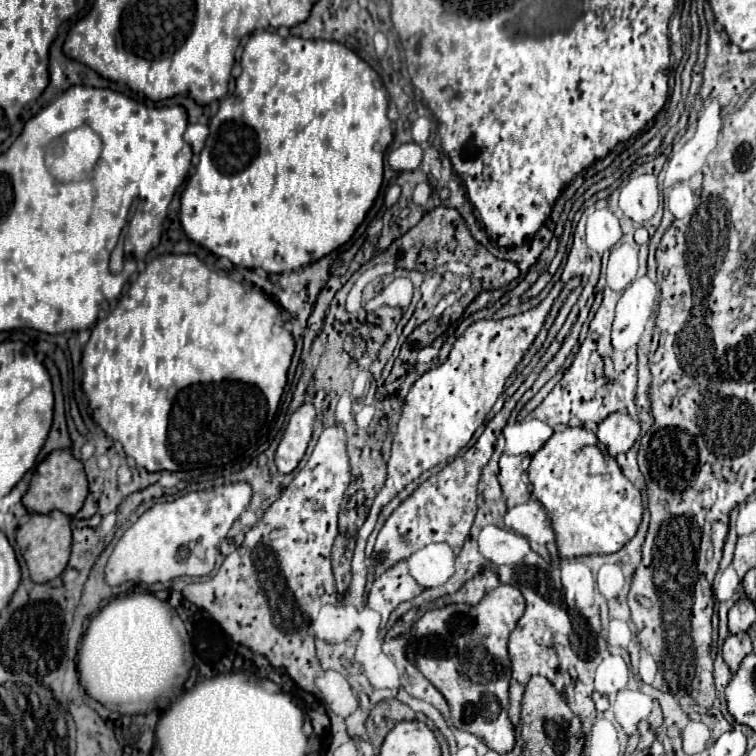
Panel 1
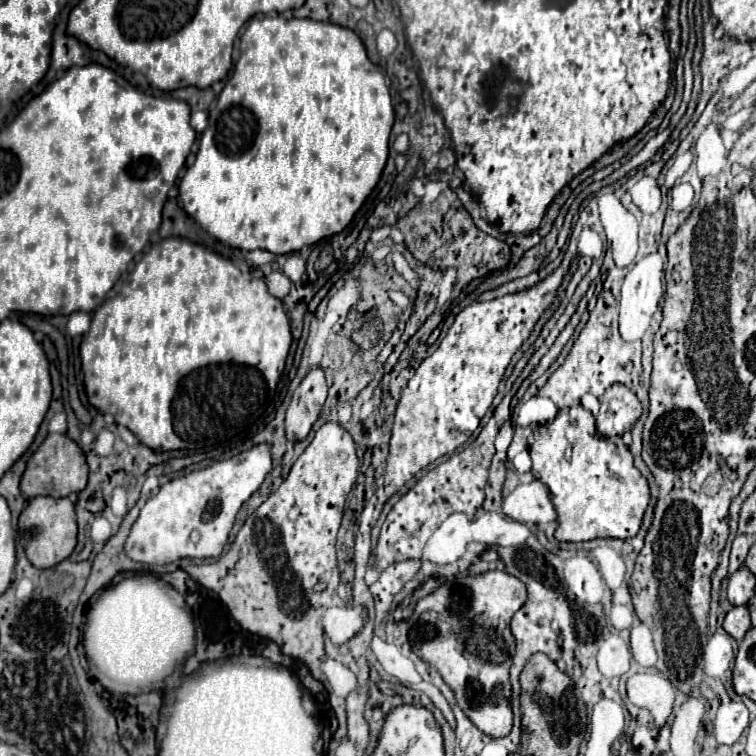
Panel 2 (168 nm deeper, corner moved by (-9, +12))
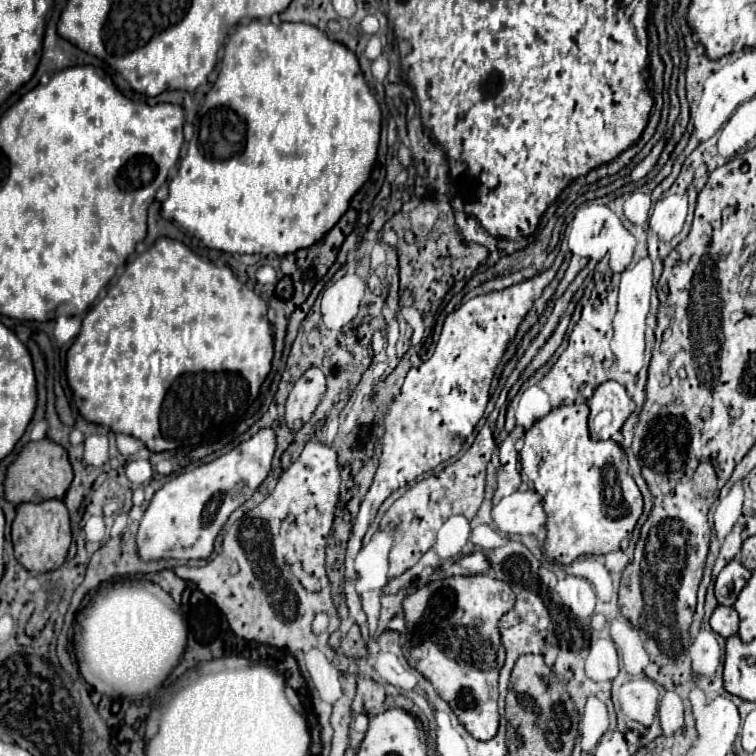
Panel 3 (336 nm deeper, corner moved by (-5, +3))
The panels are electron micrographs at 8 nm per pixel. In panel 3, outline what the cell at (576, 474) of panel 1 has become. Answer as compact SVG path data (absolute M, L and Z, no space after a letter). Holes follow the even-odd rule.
M574 403L552 409L546 417L538 419L524 433L524 447L520 451L522 473L530 479L532 487L542 495L542 505L548 515L544 549L548 557L562 565L572 563L582 555L606 555L612 551L626 551L632 539L636 521L642 515L642 493L628 473L628 459L624 449L614 441L594 441L588 433L588 405Z

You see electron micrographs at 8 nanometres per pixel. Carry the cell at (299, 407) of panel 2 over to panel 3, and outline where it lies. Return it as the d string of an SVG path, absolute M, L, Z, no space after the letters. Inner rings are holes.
M316 367L308 369L296 381L286 401L286 425L292 431L298 431L312 417L324 391L326 391L326 379L324 373Z

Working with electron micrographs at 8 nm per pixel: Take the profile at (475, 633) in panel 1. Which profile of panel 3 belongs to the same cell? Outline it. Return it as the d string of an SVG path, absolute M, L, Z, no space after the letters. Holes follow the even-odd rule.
M490 575L432 581L402 601L406 621L402 651L406 661L432 681L458 721L480 741L492 739L498 731L498 667L504 665L498 621L512 607L514 593L510 585Z

